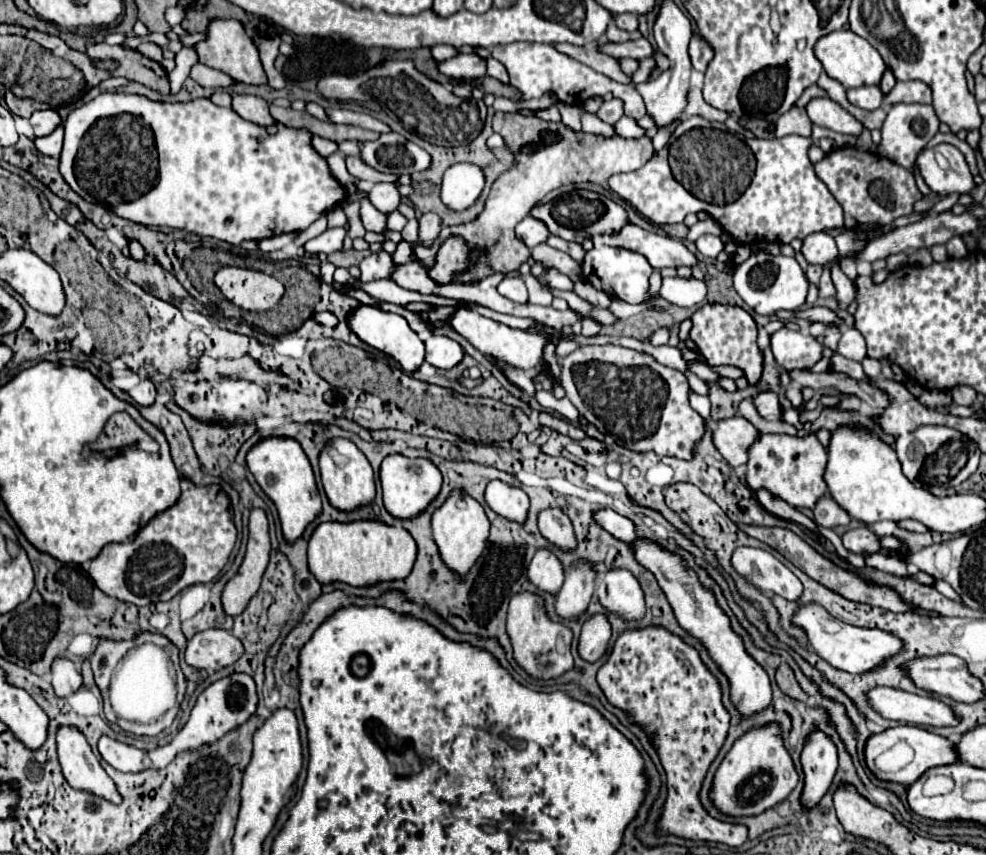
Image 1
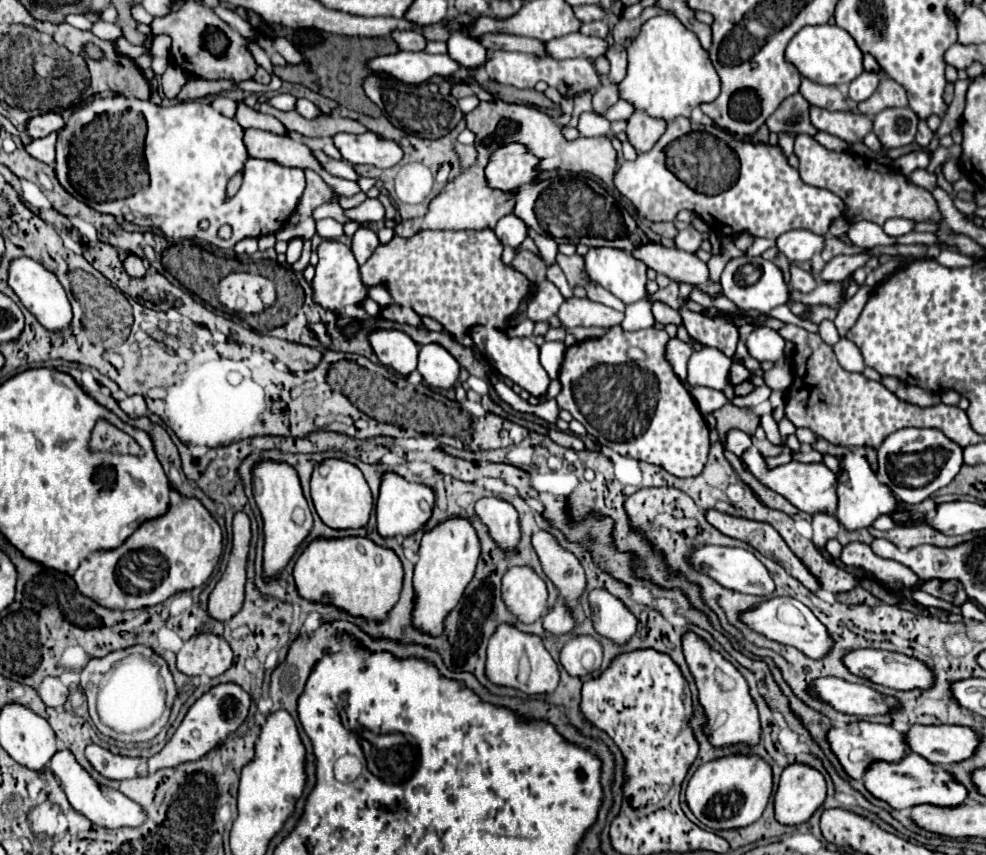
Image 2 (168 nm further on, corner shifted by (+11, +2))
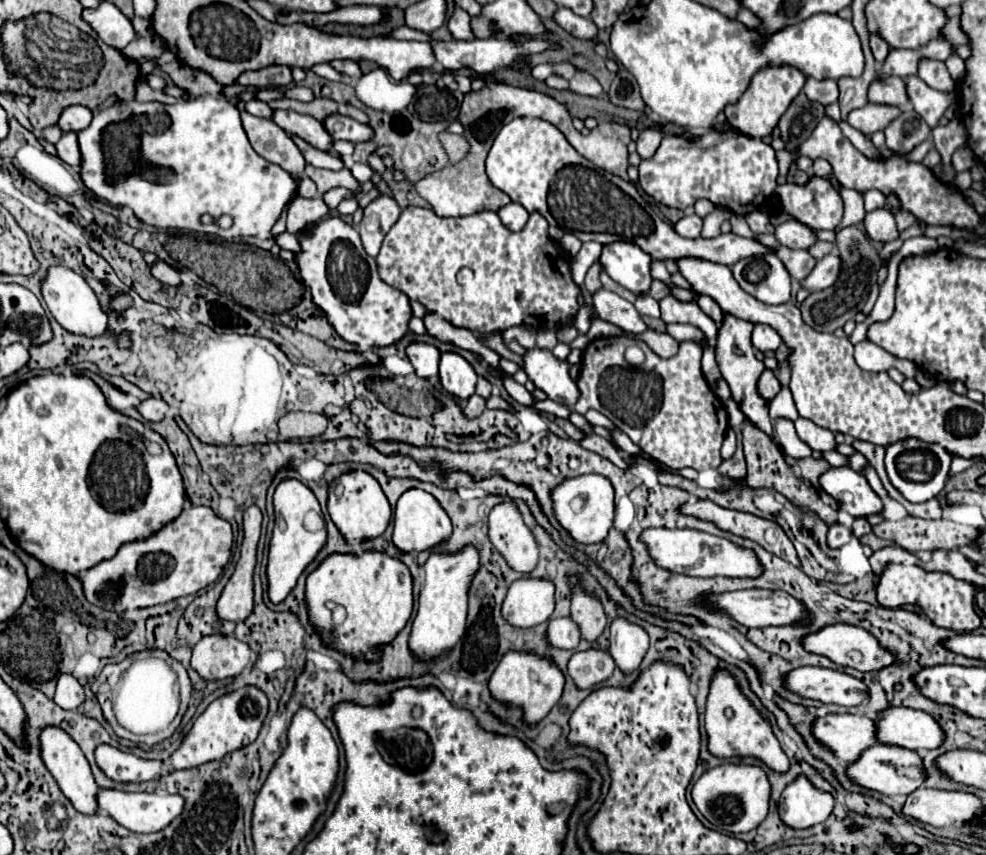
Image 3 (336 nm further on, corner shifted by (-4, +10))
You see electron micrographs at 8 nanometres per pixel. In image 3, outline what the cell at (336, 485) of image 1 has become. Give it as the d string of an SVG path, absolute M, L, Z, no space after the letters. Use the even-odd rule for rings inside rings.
M349 472L349 474L343 474L337 482L333 482L329 488L327 508L333 524L349 544L373 540L381 536L391 522L391 506L379 482L367 472Z

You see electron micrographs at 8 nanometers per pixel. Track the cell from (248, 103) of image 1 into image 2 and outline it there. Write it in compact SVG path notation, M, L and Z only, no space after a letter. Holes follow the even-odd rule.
M238 102L238 110L234 118L242 128L258 128L258 130L274 132L274 134L286 134L286 128L280 124L280 120L276 120L274 116L260 114L254 108L246 106L244 102Z

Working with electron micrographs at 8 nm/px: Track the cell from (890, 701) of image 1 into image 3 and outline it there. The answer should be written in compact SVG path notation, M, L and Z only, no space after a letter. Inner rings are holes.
M793 668L785 674L783 684L801 698L819 700L825 704L859 706L867 700L867 686L861 680L829 668Z

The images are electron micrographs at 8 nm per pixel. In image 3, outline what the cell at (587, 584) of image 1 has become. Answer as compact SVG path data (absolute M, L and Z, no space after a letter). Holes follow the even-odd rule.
M571 618L549 620L545 636L547 636L549 646L559 648L559 650L575 650L581 640L579 628L575 628L575 622Z

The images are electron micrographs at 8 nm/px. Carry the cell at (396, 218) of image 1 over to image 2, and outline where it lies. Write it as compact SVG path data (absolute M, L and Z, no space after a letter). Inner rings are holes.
M366 198L358 208L352 208L352 210L344 210L346 216L350 216L352 220L358 220L358 222L364 222L364 220L372 220L372 222L384 222L386 220L386 214L384 214L384 206L378 202L378 200L370 200Z

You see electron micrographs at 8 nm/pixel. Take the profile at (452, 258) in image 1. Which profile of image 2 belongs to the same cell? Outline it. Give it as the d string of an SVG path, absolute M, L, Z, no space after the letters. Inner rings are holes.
M422 230L412 238L394 236L390 244L378 246L360 270L364 284L374 286L386 280L396 304L410 306L416 314L438 320L456 338L466 334L472 324L492 324L494 328L502 328L504 322L516 312L522 296L530 294L530 282L526 280L526 276L502 264L502 244L492 230Z

